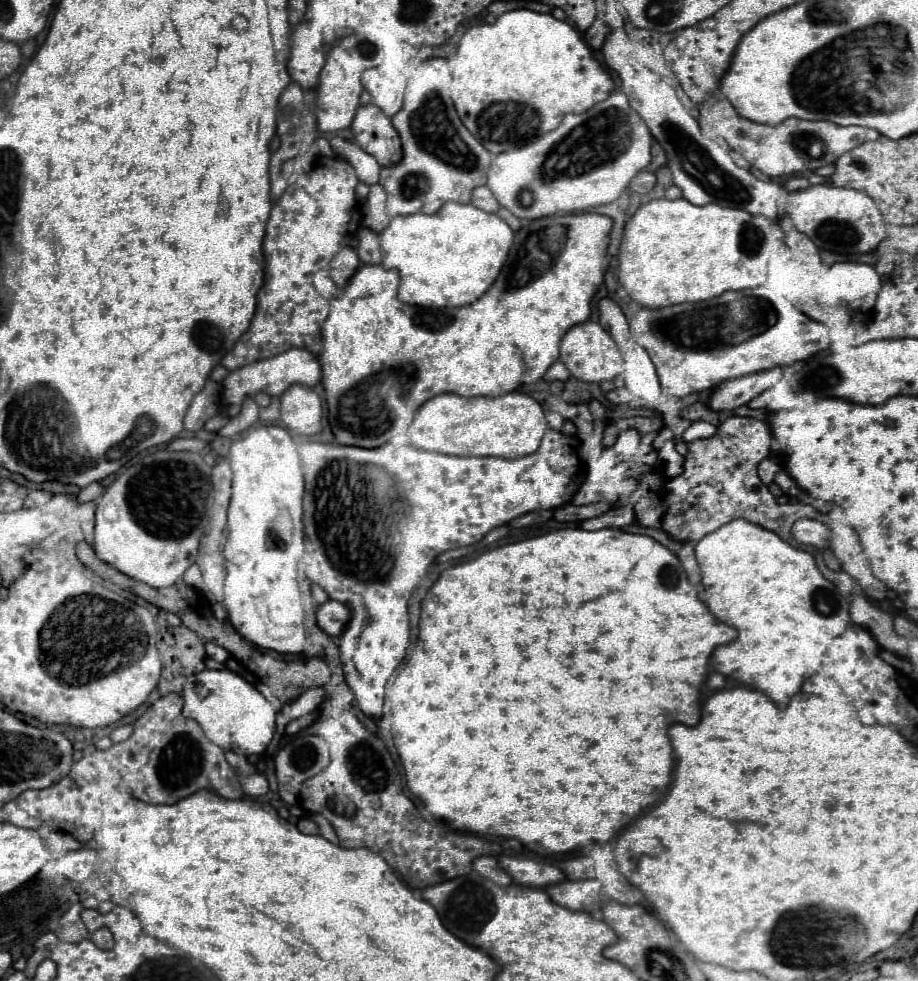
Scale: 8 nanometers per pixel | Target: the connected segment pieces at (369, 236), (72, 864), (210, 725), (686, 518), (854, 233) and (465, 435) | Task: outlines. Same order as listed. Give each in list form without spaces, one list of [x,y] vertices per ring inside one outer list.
[[[360,230],[358,232],[358,258],[362,264],[370,264],[370,266],[378,266],[382,262],[382,254],[380,254],[380,242],[378,242],[378,234],[372,230]]]
[[[92,848],[68,852],[56,862],[56,870],[74,882],[84,882],[86,878],[90,878],[96,866],[98,866],[98,852]]]
[[[202,670],[188,676],[184,690],[184,708],[186,718],[194,718],[206,738],[220,746],[222,750],[232,750],[236,754],[252,756],[262,754],[272,742],[276,732],[276,712],[272,704],[258,692],[258,688],[246,682],[240,674],[230,670]]]
[[[730,416],[710,438],[688,444],[684,470],[680,476],[670,478],[670,502],[662,514],[662,528],[672,540],[698,542],[706,534],[718,530],[722,524],[744,518],[774,534],[784,542],[802,548],[790,534],[790,528],[800,518],[824,518],[808,504],[776,504],[774,496],[760,482],[756,466],[772,452],[772,436],[766,422],[754,418]]]
[[[828,184],[810,186],[806,190],[792,192],[784,210],[790,214],[794,226],[804,232],[820,250],[830,250],[836,254],[868,254],[874,252],[886,238],[886,222],[882,212],[870,196],[858,190]]]
[[[510,392],[496,398],[462,398],[456,394],[438,394],[416,412],[408,436],[412,446],[428,452],[452,456],[522,458],[538,450],[546,428],[548,422],[544,408],[538,400],[524,392]]]

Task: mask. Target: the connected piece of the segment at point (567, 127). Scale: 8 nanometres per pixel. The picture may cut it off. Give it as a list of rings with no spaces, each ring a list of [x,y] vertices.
[[[612,92],[604,102],[582,114],[566,114],[560,126],[522,148],[492,154],[488,188],[518,218],[544,218],[554,214],[584,212],[614,202],[650,160],[652,136],[642,118],[630,108],[622,92]]]

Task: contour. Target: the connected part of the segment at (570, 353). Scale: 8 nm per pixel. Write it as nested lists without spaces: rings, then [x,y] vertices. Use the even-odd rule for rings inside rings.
[[[582,322],[572,326],[560,344],[560,362],[570,374],[584,382],[606,382],[624,370],[624,360],[610,334],[598,322]]]

